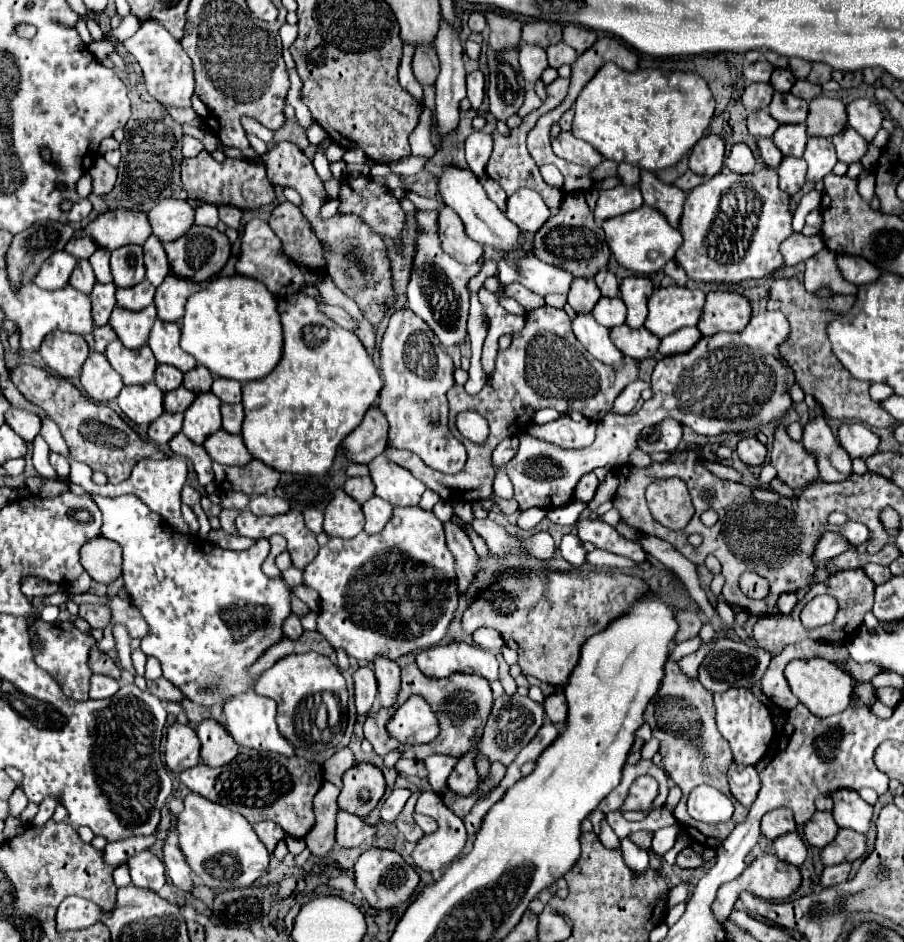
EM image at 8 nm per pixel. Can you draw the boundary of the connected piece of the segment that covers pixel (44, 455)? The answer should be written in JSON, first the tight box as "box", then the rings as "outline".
{"box":[32,434,58,478],"outline":[[[38,434],[38,436],[34,438],[32,448],[34,448],[34,450],[32,450],[32,464],[34,464],[34,468],[38,470],[38,474],[40,474],[42,478],[56,478],[58,474],[54,472],[54,468],[52,468],[49,460],[50,448],[48,442],[42,438],[42,434]]]}

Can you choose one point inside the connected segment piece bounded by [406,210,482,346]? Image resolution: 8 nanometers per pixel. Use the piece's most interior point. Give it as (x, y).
(437, 291)

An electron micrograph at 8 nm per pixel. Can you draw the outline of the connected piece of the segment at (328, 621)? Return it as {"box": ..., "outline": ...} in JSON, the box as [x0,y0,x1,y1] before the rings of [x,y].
{"box":[304,506,458,662],"outline":[[[420,506],[396,508],[390,524],[386,524],[380,534],[370,536],[362,532],[350,540],[330,538],[330,542],[320,548],[318,556],[304,568],[304,584],[320,594],[322,610],[316,620],[316,630],[334,648],[344,648],[350,658],[360,662],[372,662],[374,656],[396,660],[408,652],[438,644],[446,636],[458,604],[454,560],[444,542],[442,522]]]}

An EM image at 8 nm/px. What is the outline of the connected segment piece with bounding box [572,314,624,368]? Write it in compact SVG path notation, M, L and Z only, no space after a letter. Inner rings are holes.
M578 314L576 320L572 320L572 330L596 360L614 368L624 366L624 354L612 344L610 330L598 324L592 314Z

